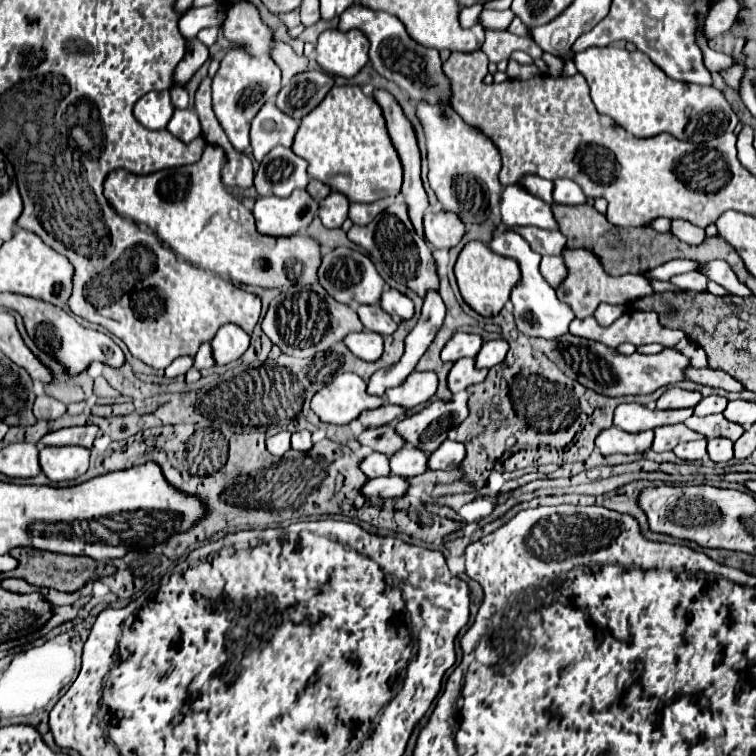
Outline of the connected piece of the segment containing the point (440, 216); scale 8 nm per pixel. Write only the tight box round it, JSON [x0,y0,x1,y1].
[423,211,465,249]

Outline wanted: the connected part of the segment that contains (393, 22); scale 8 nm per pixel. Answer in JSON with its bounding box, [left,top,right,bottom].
[339,3,449,103]

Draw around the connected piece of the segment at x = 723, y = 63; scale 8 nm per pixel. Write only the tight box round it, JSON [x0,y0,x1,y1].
[697,31,733,73]

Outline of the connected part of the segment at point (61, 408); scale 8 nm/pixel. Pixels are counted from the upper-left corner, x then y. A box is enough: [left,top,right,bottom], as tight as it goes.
[33,395,67,419]

